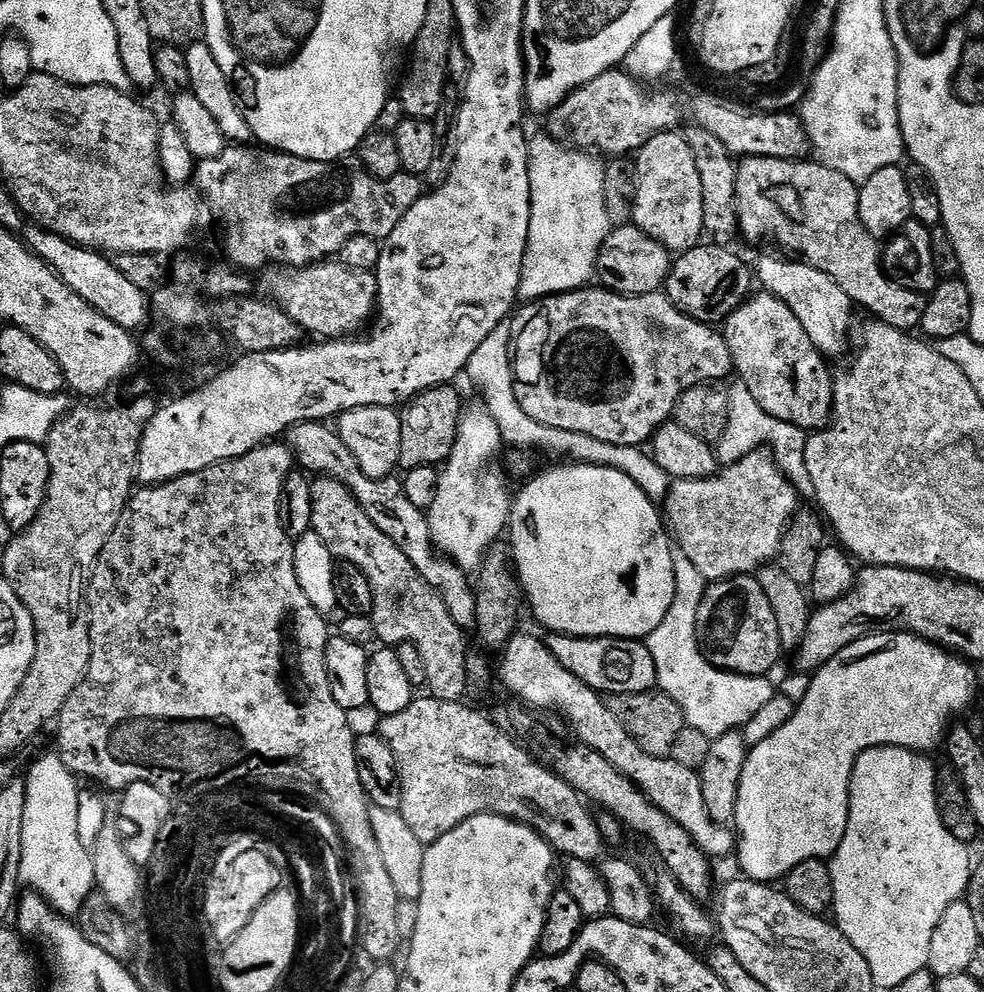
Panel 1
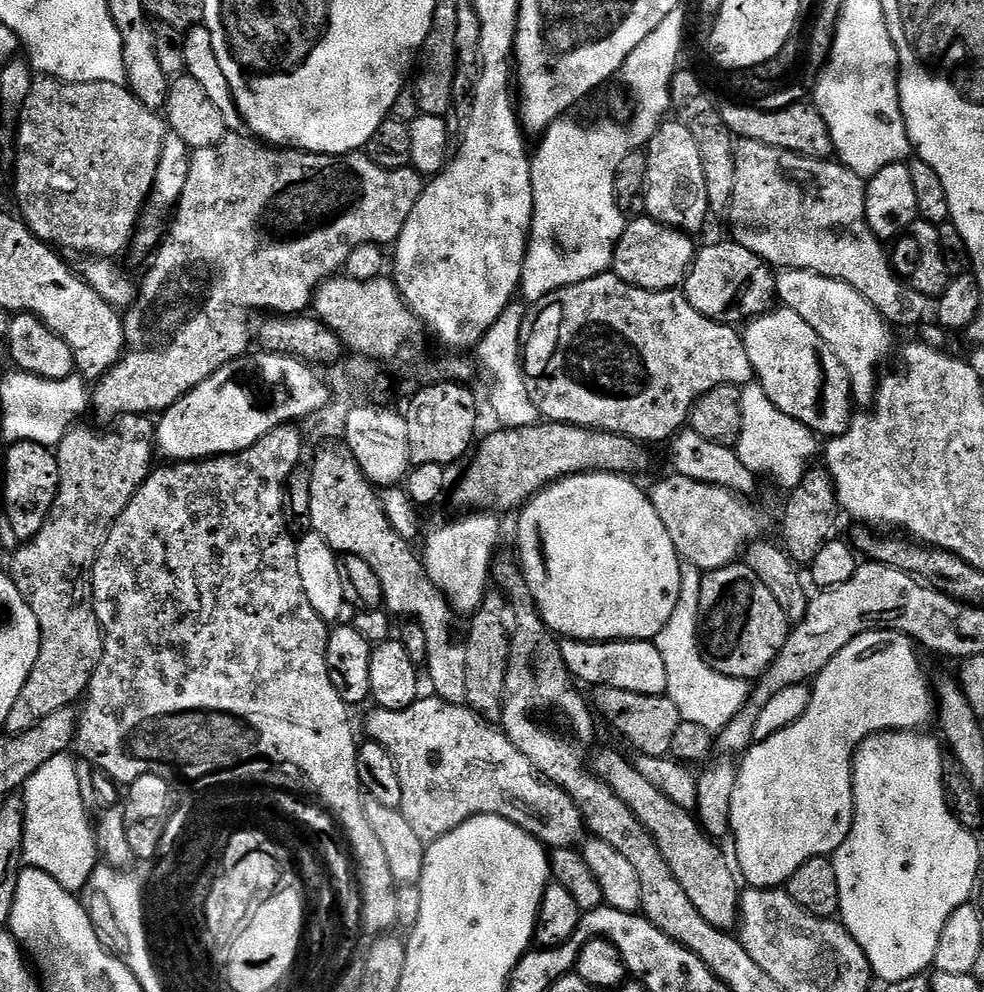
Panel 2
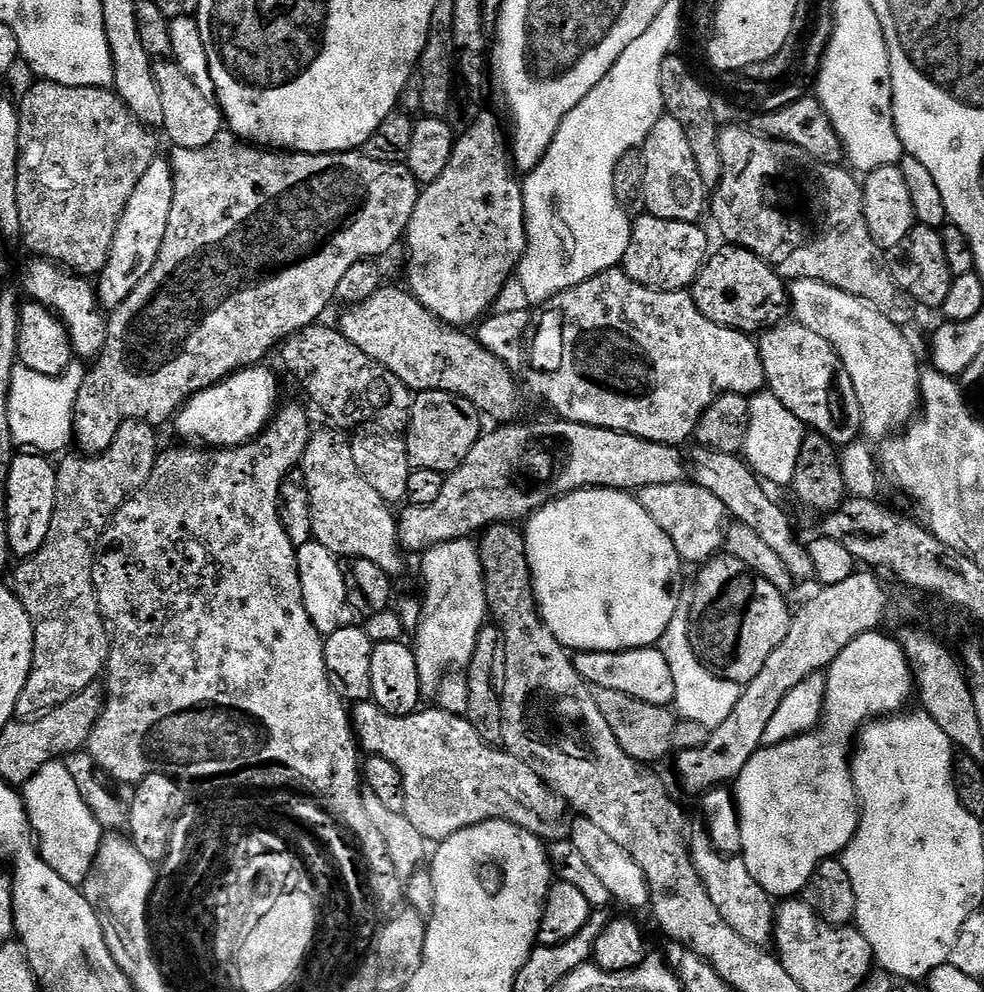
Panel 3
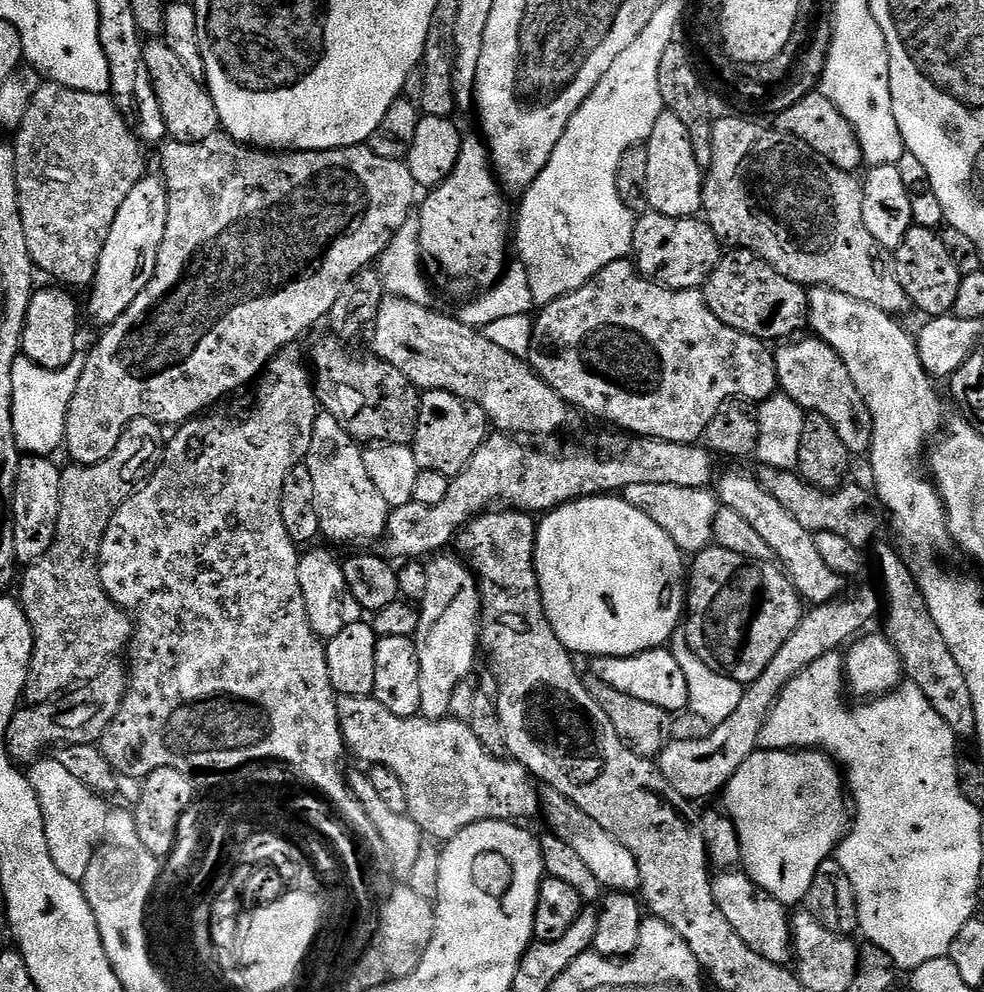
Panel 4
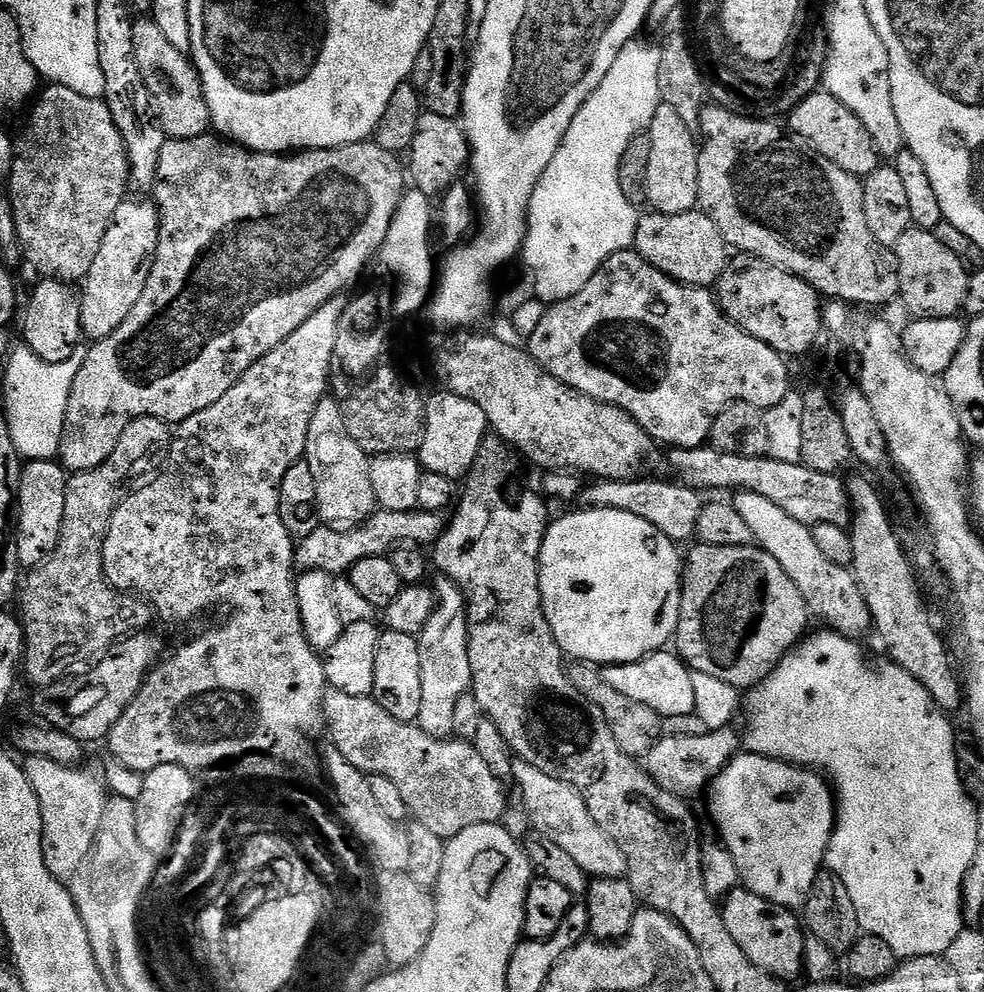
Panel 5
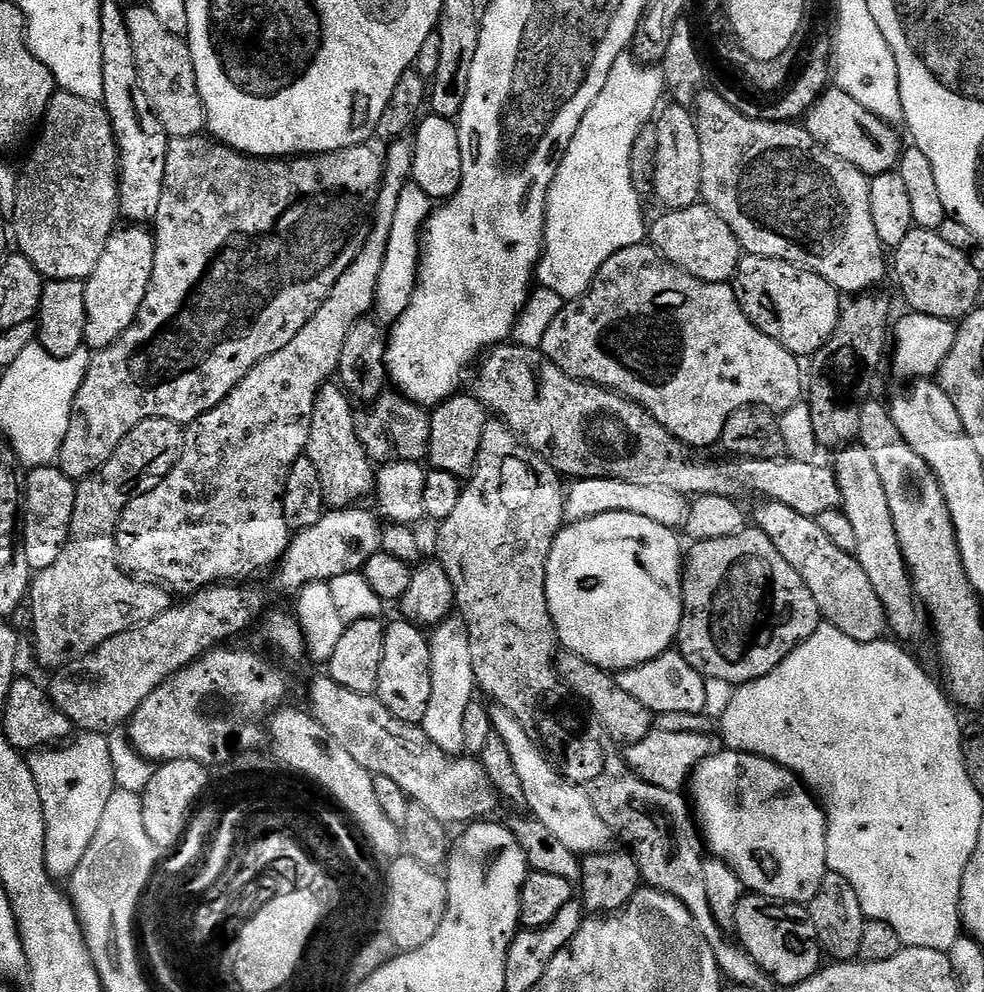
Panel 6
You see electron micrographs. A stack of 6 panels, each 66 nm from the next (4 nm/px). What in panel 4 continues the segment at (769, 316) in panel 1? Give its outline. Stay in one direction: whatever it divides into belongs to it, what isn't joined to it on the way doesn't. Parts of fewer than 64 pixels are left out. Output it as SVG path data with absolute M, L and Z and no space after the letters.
M804 338L781 343L777 347L780 349L775 349L776 383L779 391L798 402L798 406L804 409L805 413L818 415L828 422L852 454L867 453L872 447L872 419L870 410L866 410L866 402L862 402L862 394L858 394L858 386L854 386L854 378L850 378L850 370L846 370L839 354L826 341L819 338L800 339Z

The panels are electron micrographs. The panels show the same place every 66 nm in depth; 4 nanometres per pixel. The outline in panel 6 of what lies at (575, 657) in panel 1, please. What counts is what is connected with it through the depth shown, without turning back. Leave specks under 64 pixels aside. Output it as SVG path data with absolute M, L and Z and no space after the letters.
M678 650L663 652L645 664L633 668L622 668L615 673L618 686L631 694L642 706L646 706L656 716L669 713L685 713L698 715L706 706L706 678Z

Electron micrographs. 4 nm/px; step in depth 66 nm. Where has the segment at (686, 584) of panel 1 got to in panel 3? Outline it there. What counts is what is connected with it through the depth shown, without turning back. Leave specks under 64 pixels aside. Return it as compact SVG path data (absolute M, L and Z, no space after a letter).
M681 599L678 610L674 610L674 618L670 618L670 626L666 626L666 634L662 634L658 647L670 665L674 677L674 694L676 695L674 708L679 719L700 722L714 729L722 726L722 722L726 722L730 714L734 714L734 706L738 706L741 685L717 676L698 658L690 638L691 621L691 599Z

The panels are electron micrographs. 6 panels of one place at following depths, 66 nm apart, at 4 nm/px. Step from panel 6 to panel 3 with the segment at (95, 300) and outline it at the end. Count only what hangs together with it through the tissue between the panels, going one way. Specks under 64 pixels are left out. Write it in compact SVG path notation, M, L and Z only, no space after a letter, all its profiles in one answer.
M157 158L150 162L146 174L142 174L142 182L138 182L118 222L118 230L114 234L106 266L95 281L96 299L99 300L101 309L111 310L122 306L122 302L126 302L126 298L130 298L130 294L138 290L138 282L142 282L142 278L150 274L158 258L162 238L166 238L166 225L170 222L170 206L174 206L172 161L168 158L164 160Z

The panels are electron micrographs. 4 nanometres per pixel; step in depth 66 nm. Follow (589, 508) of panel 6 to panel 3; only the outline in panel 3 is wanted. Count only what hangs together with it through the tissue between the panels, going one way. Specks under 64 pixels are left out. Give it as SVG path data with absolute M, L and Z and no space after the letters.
M685 482L670 486L646 486L638 493L641 506L666 530L670 542L674 542L674 550L678 550L681 561L688 560L693 566L699 566L705 560L711 560L724 548L724 534L730 517L728 511L700 484Z

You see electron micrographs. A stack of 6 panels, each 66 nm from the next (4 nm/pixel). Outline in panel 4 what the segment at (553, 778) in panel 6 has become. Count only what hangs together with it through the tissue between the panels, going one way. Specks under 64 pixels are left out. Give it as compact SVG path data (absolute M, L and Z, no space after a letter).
M548 790L542 796L542 816L548 819L551 835L562 838L575 850L582 862L589 870L594 873L594 878L598 878L601 889L611 890L614 892L631 892L635 893L640 886L640 875L638 874L638 862L634 862L634 854L622 846L590 814L582 814L574 802L570 802L562 794L553 790Z

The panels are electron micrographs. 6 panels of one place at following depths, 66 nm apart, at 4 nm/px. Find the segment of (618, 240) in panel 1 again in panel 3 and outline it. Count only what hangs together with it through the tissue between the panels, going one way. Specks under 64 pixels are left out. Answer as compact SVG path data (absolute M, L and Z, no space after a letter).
M643 215L632 220L630 246L624 255L624 273L634 282L659 292L682 292L691 289L710 255L708 236L699 223L674 222Z

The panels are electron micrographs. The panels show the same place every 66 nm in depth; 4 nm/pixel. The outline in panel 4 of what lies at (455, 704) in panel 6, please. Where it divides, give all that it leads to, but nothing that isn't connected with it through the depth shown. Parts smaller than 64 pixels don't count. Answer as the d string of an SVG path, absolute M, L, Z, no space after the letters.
M437 554L427 561L426 592L419 601L420 621L414 635L418 650L418 690L422 694L420 715L425 720L443 720L450 713L450 698L463 680L473 674L476 652L480 648L480 590L476 587L476 575L459 555Z

